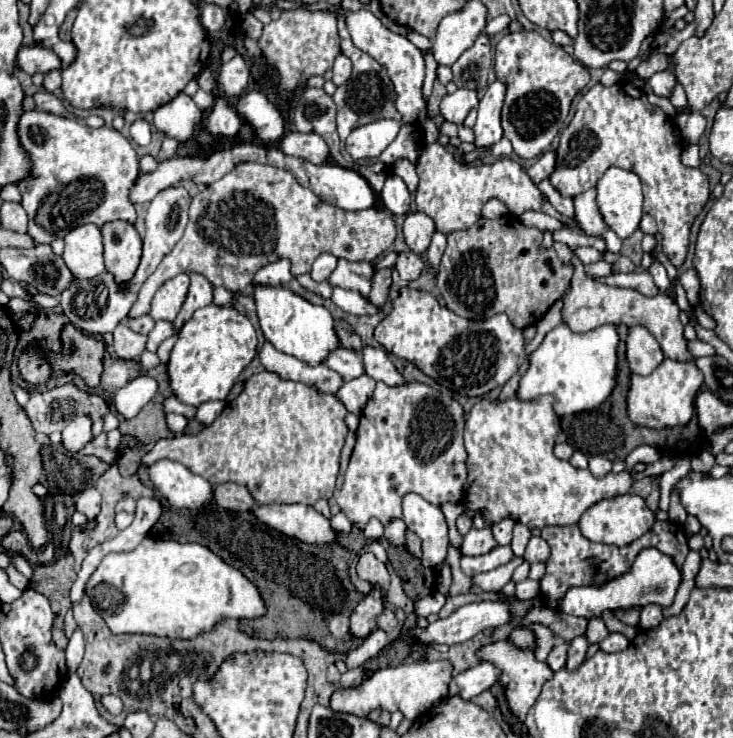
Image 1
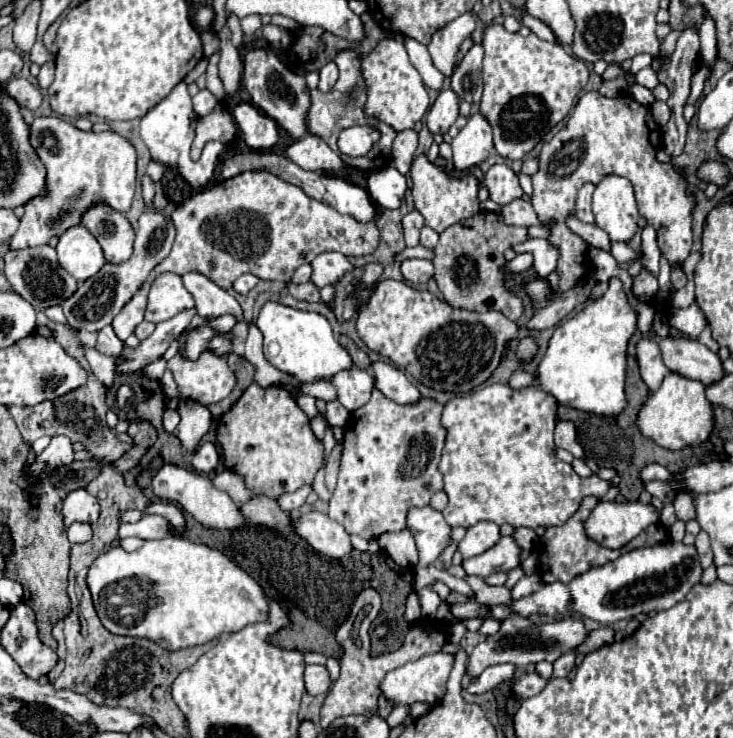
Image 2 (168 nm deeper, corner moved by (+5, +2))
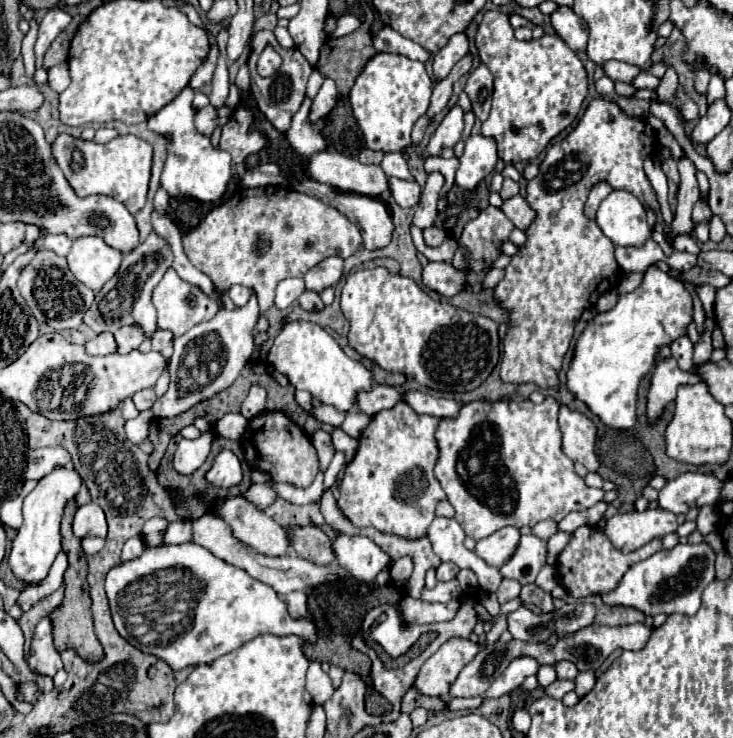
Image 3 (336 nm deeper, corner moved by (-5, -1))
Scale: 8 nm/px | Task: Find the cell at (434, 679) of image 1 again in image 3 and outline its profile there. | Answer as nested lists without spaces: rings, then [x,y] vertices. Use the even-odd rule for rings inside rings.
[[[449,640],[445,642],[419,670],[413,688],[425,696],[445,696],[457,680],[459,672],[477,656],[479,644],[471,640]]]

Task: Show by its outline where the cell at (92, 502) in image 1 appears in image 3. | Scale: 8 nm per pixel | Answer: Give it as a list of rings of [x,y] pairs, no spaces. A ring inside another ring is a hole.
[[[95,502],[79,506],[75,512],[75,520],[73,520],[73,532],[77,538],[85,538],[85,536],[105,538],[107,520],[105,520],[105,512],[101,510],[101,506]]]

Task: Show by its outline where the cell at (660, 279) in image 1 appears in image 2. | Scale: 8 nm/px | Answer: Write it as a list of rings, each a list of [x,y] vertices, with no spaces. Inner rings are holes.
[[[647,225],[645,229],[643,229],[643,249],[641,249],[641,253],[643,253],[643,259],[641,259],[641,263],[643,263],[643,267],[647,267],[647,269],[651,269],[651,271],[659,271],[659,247],[657,247],[657,233],[655,233],[655,229],[653,229],[653,225]]]

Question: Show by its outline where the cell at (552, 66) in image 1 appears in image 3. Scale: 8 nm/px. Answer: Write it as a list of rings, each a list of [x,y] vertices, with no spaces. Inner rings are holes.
[[[497,10],[485,14],[475,44],[479,60],[487,64],[495,80],[493,108],[483,122],[481,134],[497,140],[499,158],[507,164],[535,160],[581,110],[589,90],[589,76],[583,62],[557,34],[543,34],[539,40],[519,42],[513,36],[509,16]]]

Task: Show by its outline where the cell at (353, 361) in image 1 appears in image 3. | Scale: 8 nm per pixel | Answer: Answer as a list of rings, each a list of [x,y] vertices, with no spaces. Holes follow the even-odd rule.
[[[373,384],[371,390],[363,390],[355,398],[355,408],[367,416],[375,416],[385,408],[393,408],[403,398],[403,390],[399,386]]]

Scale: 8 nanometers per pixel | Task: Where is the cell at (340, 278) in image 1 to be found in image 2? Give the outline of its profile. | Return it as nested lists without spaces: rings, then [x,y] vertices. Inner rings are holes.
[[[321,253],[311,261],[311,267],[311,283],[315,283],[319,289],[327,283],[339,281],[347,271],[353,269],[353,265],[343,253]]]

